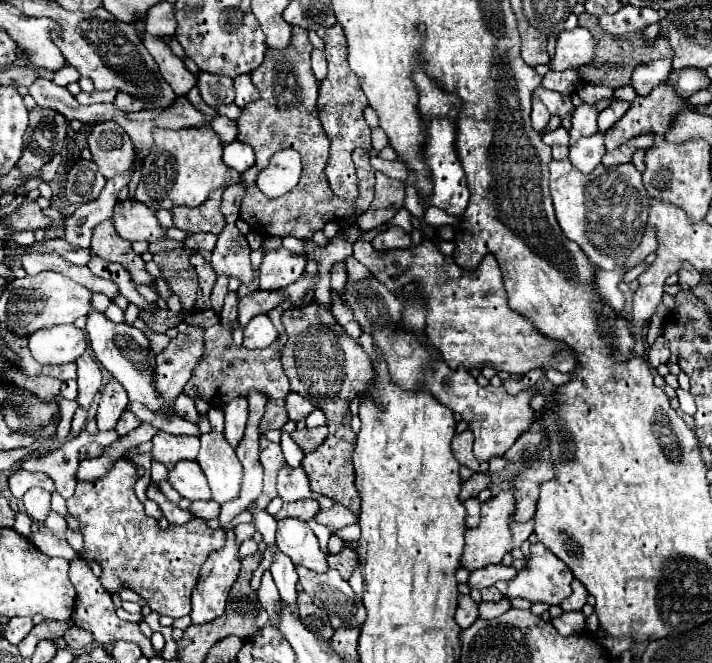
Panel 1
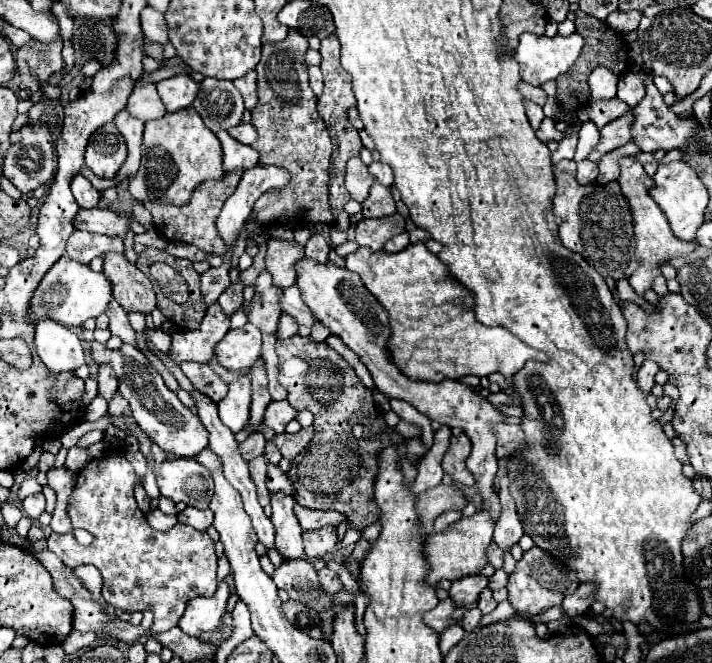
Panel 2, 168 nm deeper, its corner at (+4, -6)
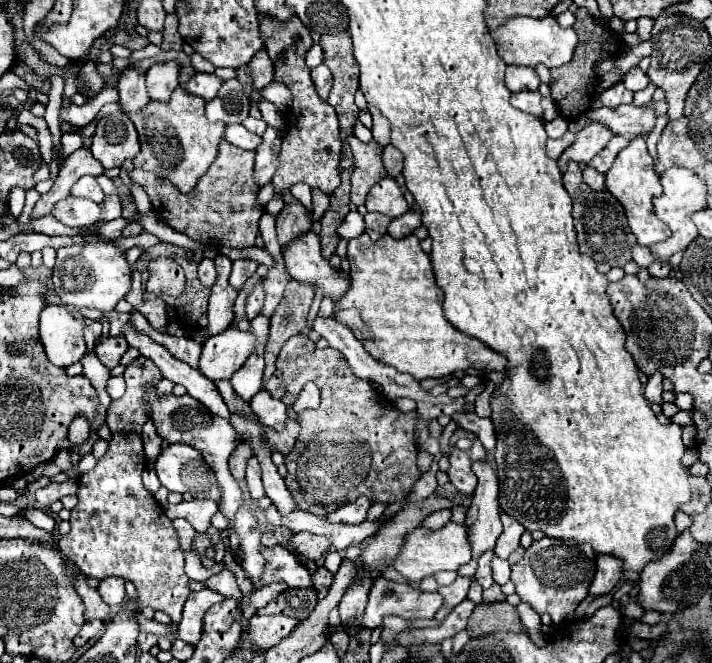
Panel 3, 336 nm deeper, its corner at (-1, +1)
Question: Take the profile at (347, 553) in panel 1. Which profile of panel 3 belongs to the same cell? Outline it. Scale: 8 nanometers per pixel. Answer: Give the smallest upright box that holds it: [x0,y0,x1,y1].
[312,568,332,600]

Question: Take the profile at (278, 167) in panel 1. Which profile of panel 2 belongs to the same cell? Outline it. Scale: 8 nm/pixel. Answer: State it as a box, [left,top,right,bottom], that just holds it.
[217,165,291,259]

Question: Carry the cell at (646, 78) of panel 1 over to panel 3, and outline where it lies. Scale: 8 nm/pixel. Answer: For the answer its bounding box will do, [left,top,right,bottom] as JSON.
[624,66,650,92]

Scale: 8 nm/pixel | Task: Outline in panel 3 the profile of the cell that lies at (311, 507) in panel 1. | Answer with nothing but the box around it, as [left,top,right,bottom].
[326,496,372,524]

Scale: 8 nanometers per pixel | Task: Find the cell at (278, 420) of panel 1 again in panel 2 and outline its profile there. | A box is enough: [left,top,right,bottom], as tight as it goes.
[239,431,265,459]

